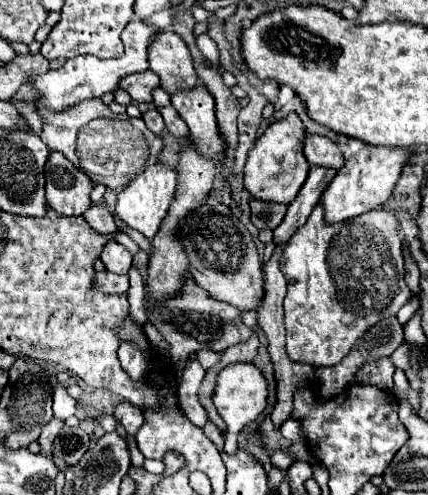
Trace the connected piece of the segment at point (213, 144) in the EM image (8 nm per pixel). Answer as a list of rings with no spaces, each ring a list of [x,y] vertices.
[[[195,86],[191,90],[175,92],[171,96],[173,108],[187,122],[189,132],[193,134],[195,146],[203,156],[213,156],[215,160],[223,160],[223,140],[217,130],[215,120],[215,100],[205,86]]]

